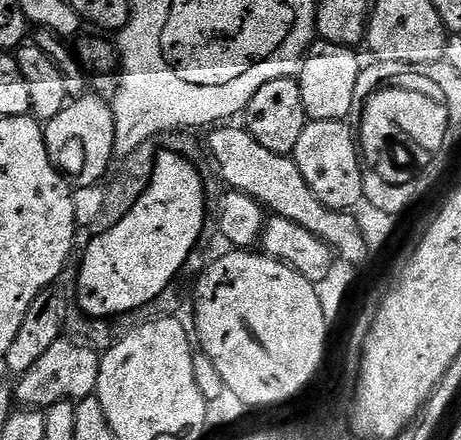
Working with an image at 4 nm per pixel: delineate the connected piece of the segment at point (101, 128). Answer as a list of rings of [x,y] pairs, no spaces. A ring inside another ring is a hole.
[[[86,95],[70,100],[62,113],[48,121],[44,131],[49,158],[74,186],[96,186],[100,182],[97,180],[110,172],[109,164],[115,161],[115,119],[112,104],[104,96]]]

